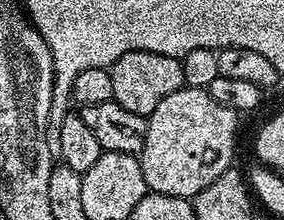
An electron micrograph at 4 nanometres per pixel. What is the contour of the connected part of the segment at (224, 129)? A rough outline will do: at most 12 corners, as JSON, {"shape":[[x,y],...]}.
{"shape":[[184,86],[147,116],[146,188],[187,200],[234,166],[238,112]]}

